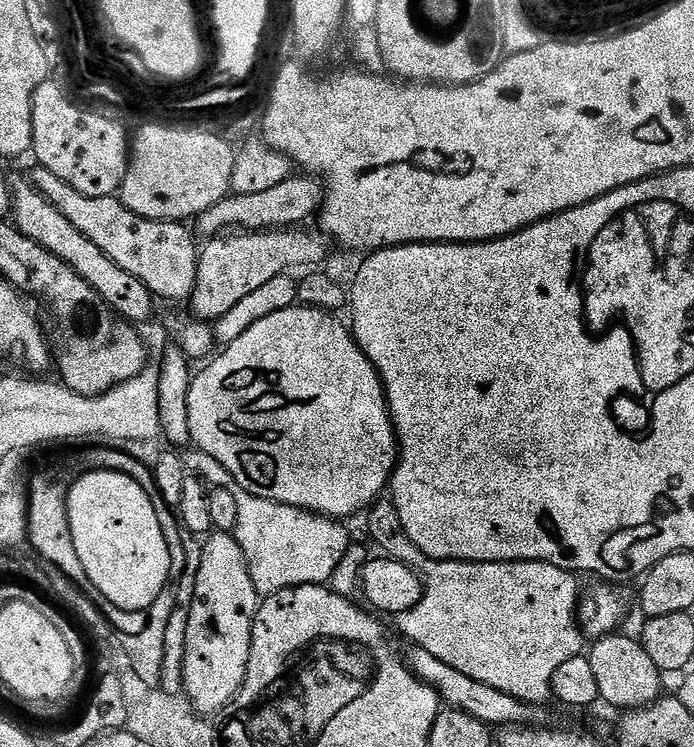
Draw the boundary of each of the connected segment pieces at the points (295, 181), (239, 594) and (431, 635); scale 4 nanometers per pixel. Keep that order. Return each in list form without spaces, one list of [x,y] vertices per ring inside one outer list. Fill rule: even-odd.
[[[296,174],[282,181],[274,190],[264,190],[262,194],[238,196],[229,194],[220,200],[210,210],[198,217],[200,232],[204,238],[216,238],[235,230],[240,234],[256,232],[271,232],[273,230],[292,230],[303,220],[317,215],[322,203],[322,186],[319,181]],[[296,176],[296,177],[295,177]]]
[[[213,531],[203,544],[204,553],[199,553],[196,566],[190,622],[186,626],[183,691],[201,717],[212,716],[223,708],[225,711],[239,695],[250,662],[252,624],[262,603],[250,578],[246,554],[242,554],[235,535]]]
[[[372,524],[368,532],[380,543],[385,557],[412,569],[424,586],[418,606],[398,617],[401,634],[408,642],[471,679],[504,691],[526,704],[543,705],[543,700],[552,696],[552,679],[558,668],[581,655],[586,648],[586,637],[578,623],[578,605],[582,595],[582,587],[576,581],[579,579],[573,573],[546,562],[515,560],[509,564],[461,564],[458,560],[429,560],[408,536],[393,525],[392,528],[388,524]]]

